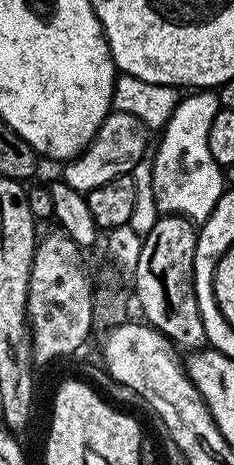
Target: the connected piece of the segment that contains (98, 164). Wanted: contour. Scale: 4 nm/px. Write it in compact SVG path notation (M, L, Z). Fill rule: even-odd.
M112 109L107 119L101 124L95 139L78 156L70 159L62 167L64 170L61 181L69 184L69 188L77 188L77 192L86 196L93 188L122 174L132 173L134 166L148 153L147 135L149 135L149 129L137 116Z

